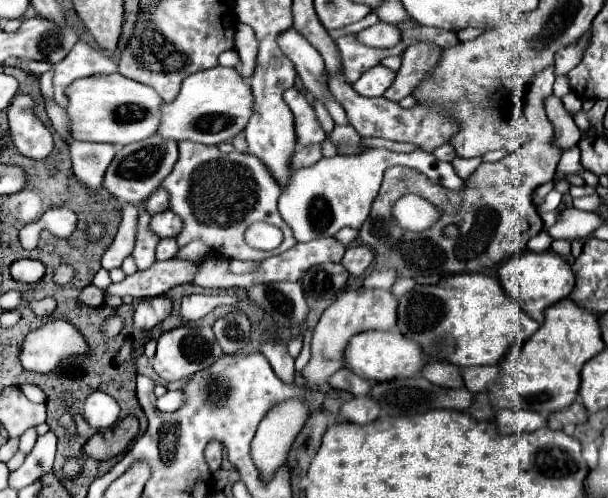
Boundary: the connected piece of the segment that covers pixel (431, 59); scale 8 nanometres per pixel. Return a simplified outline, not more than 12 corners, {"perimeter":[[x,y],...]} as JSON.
{"perimeter":[[414,43],[386,89],[388,101],[410,95],[438,63],[434,43]]}

